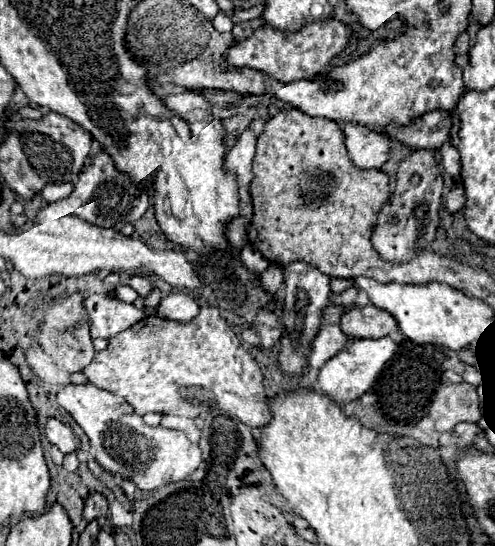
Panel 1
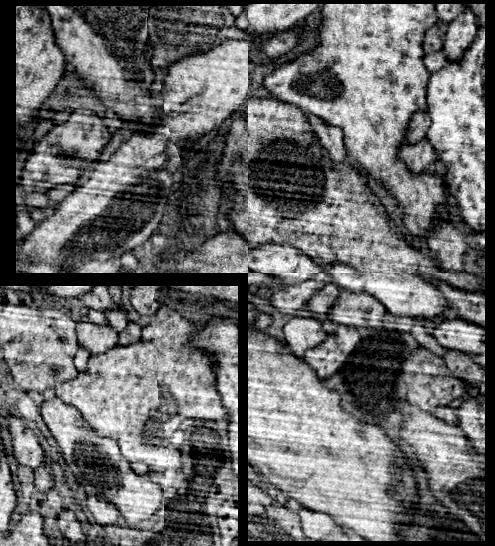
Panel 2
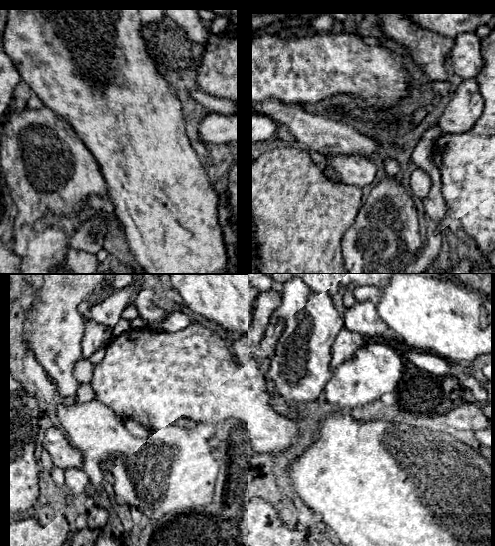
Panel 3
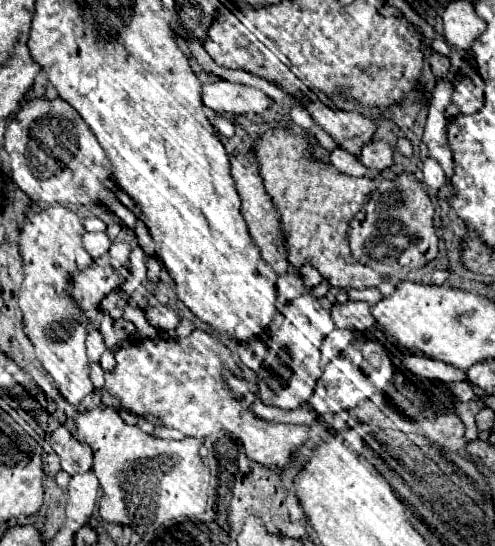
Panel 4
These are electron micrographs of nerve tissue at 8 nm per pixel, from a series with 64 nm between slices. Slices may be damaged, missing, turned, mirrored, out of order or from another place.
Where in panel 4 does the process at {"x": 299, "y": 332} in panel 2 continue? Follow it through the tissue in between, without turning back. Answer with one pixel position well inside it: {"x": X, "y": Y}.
{"x": 339, "y": 339}

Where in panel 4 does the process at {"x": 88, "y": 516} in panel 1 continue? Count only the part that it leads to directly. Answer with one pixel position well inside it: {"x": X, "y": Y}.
{"x": 87, "y": 538}

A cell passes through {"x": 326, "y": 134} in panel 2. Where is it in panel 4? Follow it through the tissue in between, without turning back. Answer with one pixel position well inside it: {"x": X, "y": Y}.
{"x": 378, "y": 155}

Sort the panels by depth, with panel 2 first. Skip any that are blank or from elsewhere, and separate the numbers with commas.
2, 1, 3, 4

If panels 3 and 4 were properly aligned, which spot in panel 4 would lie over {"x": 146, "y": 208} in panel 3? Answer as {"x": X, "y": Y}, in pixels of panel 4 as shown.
{"x": 152, "y": 176}

